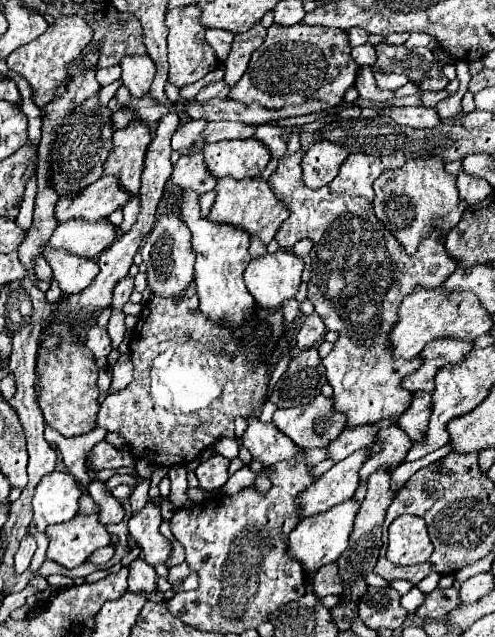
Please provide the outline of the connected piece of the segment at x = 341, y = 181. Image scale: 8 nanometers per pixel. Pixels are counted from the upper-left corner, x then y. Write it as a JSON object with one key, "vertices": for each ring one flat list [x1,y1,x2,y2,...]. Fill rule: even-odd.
{"vertices":[[352,153,346,159,346,163,342,163,338,177,330,185,314,191,302,183,300,163,290,165,290,159,284,157,282,161,278,161,276,173,268,179,270,189,276,195,280,195,280,199,284,199,286,205,290,207,290,217,282,223,282,227,276,233,276,241,280,243,280,247,292,248,304,238,312,239,314,243,312,279,308,281,308,299,312,301,316,313,324,319,326,329,338,333,338,341,334,343,334,349,322,359,322,365,326,367,328,383,334,387,334,409,344,411,348,415,348,427,358,427,364,423,378,423,388,417,400,417,410,407,412,393,402,389,400,383,406,375,414,373,422,365,422,357,416,355,410,361,394,359,390,351,390,327,394,321,398,323,398,307,404,295,410,295,418,285,426,289,441,286,454,273,458,265,454,259,450,259,450,253,444,247,446,239,438,239,438,231,422,239,414,255,406,255,398,239,394,239,394,235,386,231,386,227,374,215,372,183,380,177,382,171,390,167,400,167,402,163,404,163,402,153,394,153,388,157]]}

